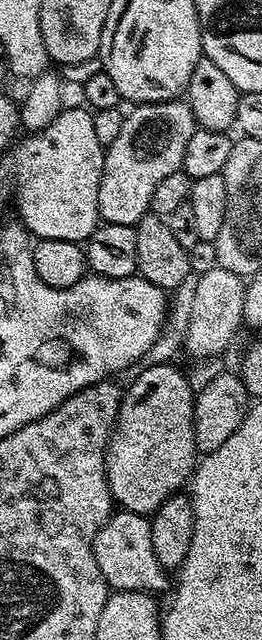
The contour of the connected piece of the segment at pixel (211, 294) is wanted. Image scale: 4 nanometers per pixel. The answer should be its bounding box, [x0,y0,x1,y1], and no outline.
[185,267,246,359]

